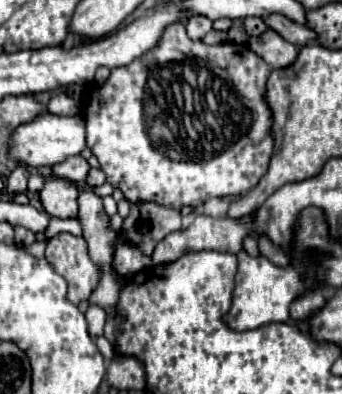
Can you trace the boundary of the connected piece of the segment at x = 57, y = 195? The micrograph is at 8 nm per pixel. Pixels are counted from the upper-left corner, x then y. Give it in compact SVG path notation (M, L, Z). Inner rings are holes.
M60 178L48 180L40 190L40 202L44 210L56 218L76 218L78 214L76 198L78 186Z

